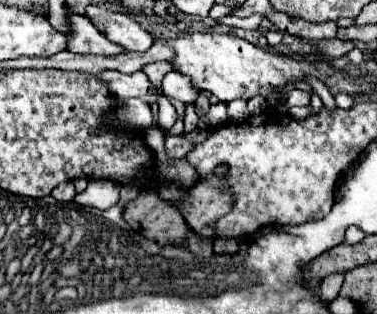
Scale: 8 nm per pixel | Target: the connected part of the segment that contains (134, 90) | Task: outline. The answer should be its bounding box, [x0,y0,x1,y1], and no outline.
[98,70,156,100]

